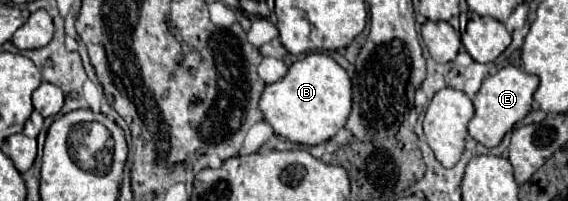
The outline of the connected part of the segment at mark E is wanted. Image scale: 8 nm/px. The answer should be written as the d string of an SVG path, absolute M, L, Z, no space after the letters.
M514 65L502 67L494 75L488 75L484 79L480 91L472 99L476 113L474 113L472 121L468 123L470 137L474 137L478 143L482 143L486 147L496 147L502 141L504 133L514 129L514 125L528 115L536 87L538 87L536 75L530 75L530 73L526 73Z

